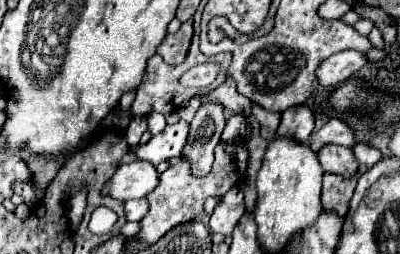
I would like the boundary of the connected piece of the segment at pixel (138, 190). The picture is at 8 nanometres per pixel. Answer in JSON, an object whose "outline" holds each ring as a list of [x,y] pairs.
{"outline":[[[134,161],[120,165],[116,173],[102,187],[102,195],[108,195],[118,201],[142,199],[158,185],[158,173],[152,163]]]}

